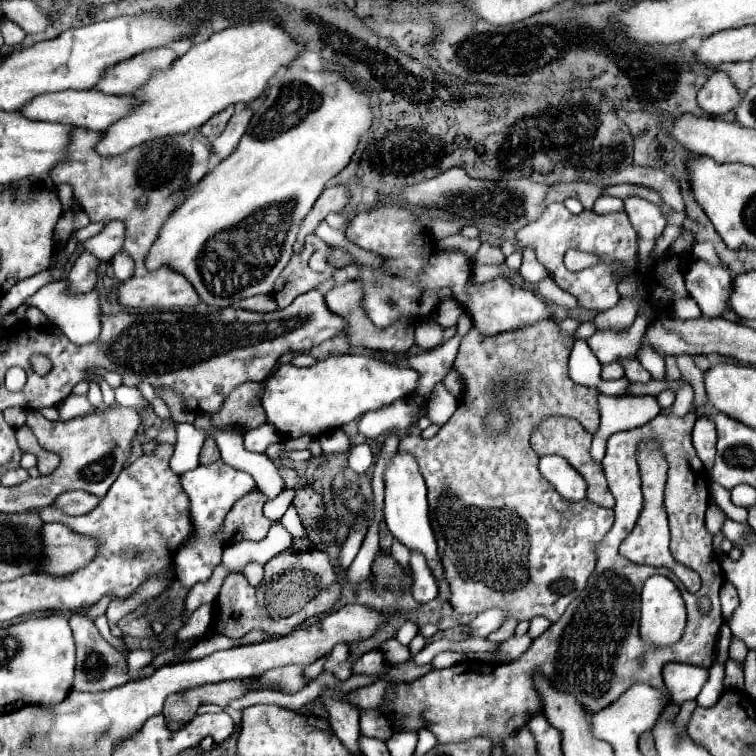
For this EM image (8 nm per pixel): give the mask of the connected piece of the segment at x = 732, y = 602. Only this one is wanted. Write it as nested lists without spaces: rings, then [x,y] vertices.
[[[730,582],[722,584],[722,588],[720,588],[720,602],[722,602],[722,616],[724,616],[724,620],[728,620],[732,610],[738,606],[738,594],[736,594],[734,584],[730,584]]]

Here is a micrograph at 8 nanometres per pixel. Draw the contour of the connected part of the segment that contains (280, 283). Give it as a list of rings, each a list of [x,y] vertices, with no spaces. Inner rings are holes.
[[[310,234],[306,236],[306,242],[304,242],[304,248],[300,252],[296,252],[292,256],[292,260],[288,262],[288,268],[278,276],[276,280],[276,288],[272,292],[278,308],[286,308],[288,304],[292,304],[292,300],[312,288],[316,288],[318,284],[326,282],[322,278],[332,278],[334,272],[338,270],[336,266],[326,266],[324,272],[316,272],[310,268],[308,260],[312,254],[316,254],[318,250],[328,250],[330,252],[330,246],[326,242],[322,242],[318,236]]]

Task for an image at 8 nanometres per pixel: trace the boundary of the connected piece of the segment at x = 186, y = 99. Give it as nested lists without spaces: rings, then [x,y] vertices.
[[[256,20],[216,32],[206,42],[194,44],[168,70],[154,72],[150,82],[134,94],[140,100],[136,110],[112,124],[96,150],[104,156],[114,156],[154,138],[186,134],[200,128],[224,108],[240,102],[248,104],[262,96],[270,78],[294,62],[302,50],[304,44],[298,44],[272,20]]]

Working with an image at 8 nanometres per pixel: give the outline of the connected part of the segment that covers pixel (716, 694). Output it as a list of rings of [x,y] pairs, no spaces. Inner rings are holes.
[[[714,662],[714,666],[710,668],[710,678],[708,678],[708,682],[704,684],[702,692],[698,694],[698,698],[696,698],[698,706],[714,706],[714,704],[718,702],[718,698],[720,698],[722,692],[724,692],[722,678],[724,678],[724,664]]]

